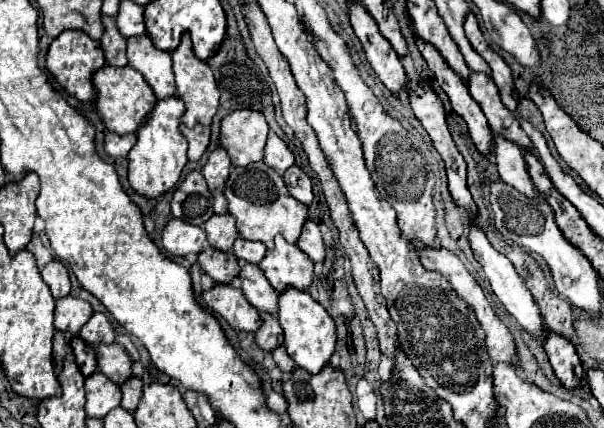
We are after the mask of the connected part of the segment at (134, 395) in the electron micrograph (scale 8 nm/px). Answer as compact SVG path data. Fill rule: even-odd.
M130 376L128 382L124 382L120 388L122 388L122 406L126 410L136 410L142 396L142 380L136 376Z

